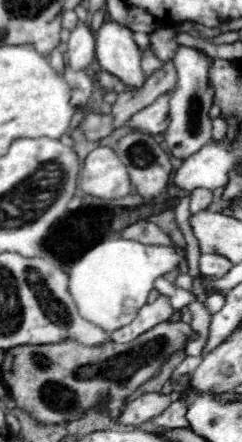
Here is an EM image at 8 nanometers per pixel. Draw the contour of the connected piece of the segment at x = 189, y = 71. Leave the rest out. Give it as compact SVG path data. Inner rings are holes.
M178 46L174 58L170 60L176 66L176 86L170 90L170 124L164 132L164 142L168 144L170 152L186 160L194 152L198 152L204 144L212 140L212 120L208 116L210 106L214 102L214 88L208 82L208 70L212 66L212 58L204 54L202 50L188 48L188 46Z

